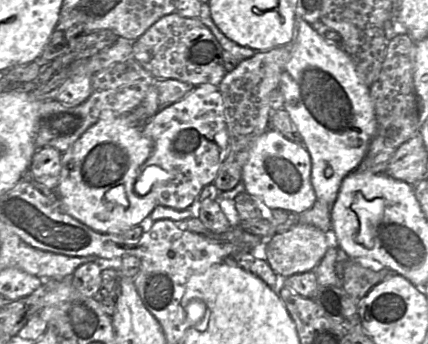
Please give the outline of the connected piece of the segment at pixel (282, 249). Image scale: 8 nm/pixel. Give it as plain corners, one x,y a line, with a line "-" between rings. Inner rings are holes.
298,223
267,239
266,261
280,280
293,274
315,271
329,247
325,232

